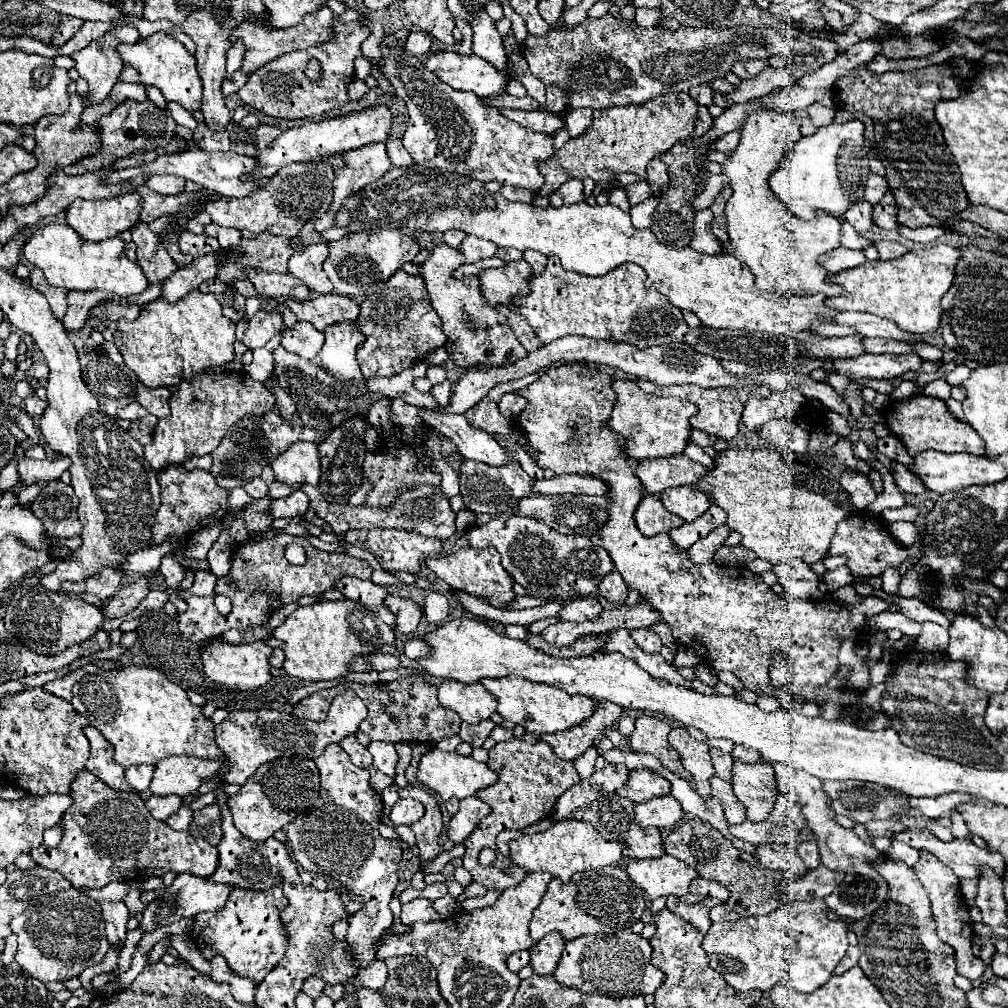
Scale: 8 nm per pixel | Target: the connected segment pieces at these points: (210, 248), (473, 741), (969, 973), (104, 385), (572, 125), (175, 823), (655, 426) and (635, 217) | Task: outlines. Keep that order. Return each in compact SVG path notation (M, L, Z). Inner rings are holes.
M183 230L181 236L179 236L179 248L183 254L189 254L193 258L199 258L199 256L205 256L205 254L211 254L211 252L217 252L219 250L219 242L207 234L193 234L189 230Z
M483 720L483 722L479 722L479 724L461 722L461 732L459 732L459 736L461 736L463 742L469 742L473 748L477 748L477 746L481 746L481 744L487 740L487 736L489 736L489 732L491 732L493 728L495 728L495 724L493 724L491 720Z
M921 852L919 862L913 866L915 874L919 876L923 888L929 894L931 900L931 912L933 912L933 920L937 922L937 936L949 944L955 954L957 954L957 974L969 978L969 980L977 980L981 978L981 974L985 972L985 962L973 954L971 942L973 942L973 922L969 916L969 908L963 900L963 894L959 890L959 880L953 874L953 870L949 870L943 862L939 862L933 854L929 852Z
M113 344L105 348L109 348L109 354L87 352L79 360L83 382L99 400L99 408L109 416L115 416L119 408L125 408L135 400L137 376L123 362L111 358L117 356L117 348Z
M576 108L574 110L569 110L565 114L565 124L569 128L569 134L571 136L579 136L587 130L587 126L591 124L591 114L593 110L589 108Z
M181 806L175 814L171 814L167 818L167 824L173 828L173 830L187 830L189 824L193 820L193 812L187 808L187 806Z
M615 380L613 390L617 394L617 402L613 406L609 426L613 432L625 436L625 452L629 456L643 460L657 456L665 458L683 452L691 434L689 418L697 414L697 406L693 402L683 398L663 398L655 394L645 394L633 380Z
M651 196L645 202L641 202L641 204L631 208L631 212L629 212L631 214L631 222L633 222L633 226L637 230L645 230L645 228L651 226L651 216L653 216L653 212L655 212L659 202L661 202L659 196Z

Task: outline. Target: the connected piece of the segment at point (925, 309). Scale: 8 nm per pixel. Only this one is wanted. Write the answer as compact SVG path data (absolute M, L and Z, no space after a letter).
M939 244L925 250L911 250L899 260L865 262L859 268L827 276L827 282L841 286L843 292L837 298L827 298L825 306L833 310L869 312L881 318L889 318L913 334L933 334L939 328L943 314L941 298L953 284L959 256L961 254L957 248Z

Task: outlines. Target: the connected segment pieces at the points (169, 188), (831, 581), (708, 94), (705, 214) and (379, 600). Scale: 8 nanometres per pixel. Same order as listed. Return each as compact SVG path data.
M153 176L153 178L147 178L145 184L159 194L179 194L183 192L185 180L177 176Z
M839 566L839 568L835 568L835 570L827 570L827 572L821 576L821 580L825 582L827 592L831 594L831 592L843 588L843 586L851 586L851 584L853 584L853 574L851 574L851 570L849 570L847 566Z
M701 84L693 90L689 90L689 96L697 102L697 104L703 104L703 106L709 106L713 104L713 88L707 86L707 84Z
M701 210L695 212L695 224L693 224L693 238L689 242L689 246L701 254L721 254L721 244L715 238L715 234L711 232L711 220L713 220L713 212L711 210Z
M345 576L341 578L335 588L347 598L347 600L355 600L363 606L367 606L371 612L375 612L383 622L387 622L389 626L393 626L393 614L389 614L389 608L383 604L385 600L385 588L373 584L371 580L361 580L361 578L353 578L353 576Z

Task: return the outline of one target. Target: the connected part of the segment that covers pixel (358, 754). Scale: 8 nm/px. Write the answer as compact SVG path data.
M349 734L349 736L343 738L339 744L341 744L341 748L349 754L351 762L353 762L355 766L359 766L359 768L369 768L369 766L371 766L371 762L373 762L371 754L369 754L369 750L367 750L365 746L361 746L361 744L357 742L355 734Z

